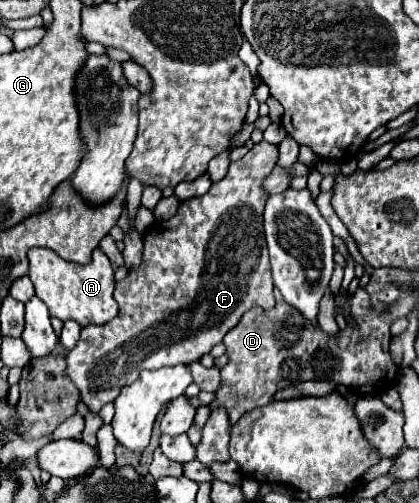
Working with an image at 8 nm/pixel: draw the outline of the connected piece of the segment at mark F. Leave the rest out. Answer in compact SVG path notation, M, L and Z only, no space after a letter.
M261 141L261 143L253 145L253 147L249 149L249 153L247 153L243 159L231 163L231 165L229 165L229 173L227 173L221 181L213 183L211 189L209 189L209 193L205 193L205 195L201 195L201 197L193 197L193 199L183 201L183 203L179 205L177 213L175 213L171 219L167 219L167 221L157 221L157 223L145 233L145 237L143 237L145 249L143 249L143 261L141 261L141 265L139 265L139 269L137 269L137 271L129 271L129 275L127 275L121 283L115 285L115 295L113 295L113 297L115 297L115 301L119 303L119 313L117 313L117 317L111 319L111 321L105 323L105 325L89 325L89 327L83 327L83 329L81 329L81 337L79 337L77 345L75 345L73 351L69 351L67 357L65 357L67 367L65 367L65 373L63 373L63 375L75 383L75 387L77 387L79 393L81 393L81 401L91 409L91 413L85 417L85 429L83 429L83 441L85 441L85 443L91 443L91 447L97 447L95 433L97 433L97 429L103 425L103 419L97 415L97 411L99 411L105 403L111 403L111 401L117 397L117 391L121 391L121 387L133 383L133 381L135 381L135 375L137 375L139 371L143 371L143 369L159 369L159 367L165 367L165 365L181 365L181 363L199 361L199 359L201 359L205 353L209 353L217 343L221 343L223 335L225 335L229 329L233 329L233 325L241 319L241 315L243 315L245 311L249 311L249 309L255 307L255 305L261 307L261 309L271 309L271 307L275 305L275 297L273 297L273 279L271 279L271 275L269 275L269 255L267 255L267 243L265 243L265 237L263 237L263 219L261 219L265 199L269 197L269 195L261 189L261 181L273 171L275 163L277 163L277 147L271 145L271 143L267 143L267 141Z

